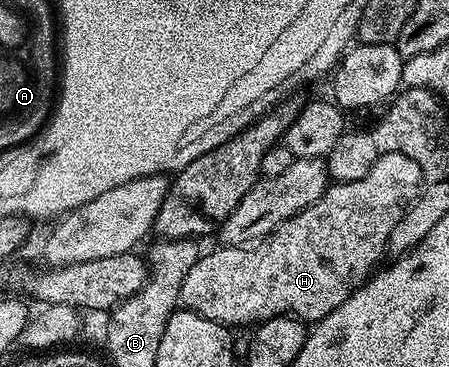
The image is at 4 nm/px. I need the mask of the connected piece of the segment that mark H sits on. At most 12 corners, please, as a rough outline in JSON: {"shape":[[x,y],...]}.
{"shape":[[402,153],[243,247],[179,306],[229,329],[315,325],[385,258],[424,188]]}

